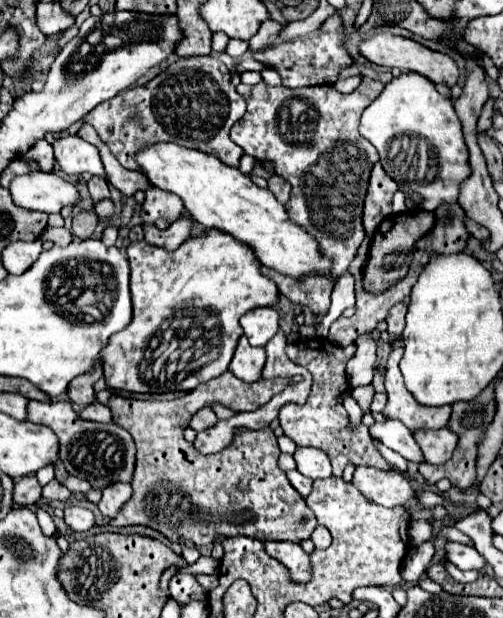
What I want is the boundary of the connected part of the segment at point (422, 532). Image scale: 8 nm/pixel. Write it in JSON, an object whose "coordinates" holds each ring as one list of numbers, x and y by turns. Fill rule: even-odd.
{"coordinates":[[426,520,412,521,409,528,409,537,414,547,418,547,422,542,426,542,431,538,433,527]]}

